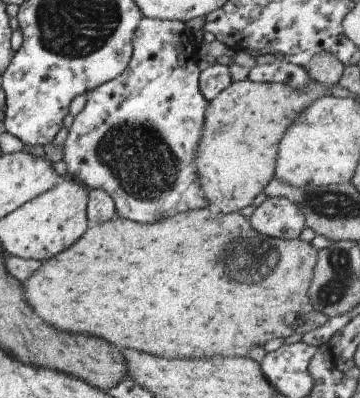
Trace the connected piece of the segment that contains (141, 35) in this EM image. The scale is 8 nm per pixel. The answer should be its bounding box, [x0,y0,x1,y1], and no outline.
[63,19,209,224]

